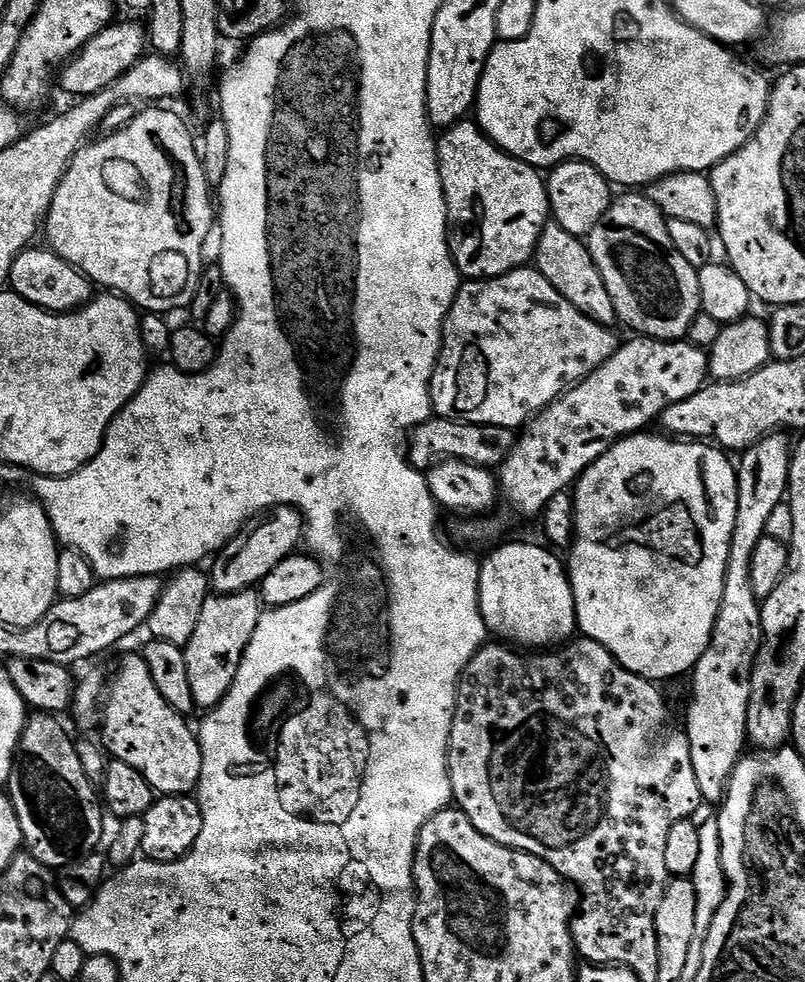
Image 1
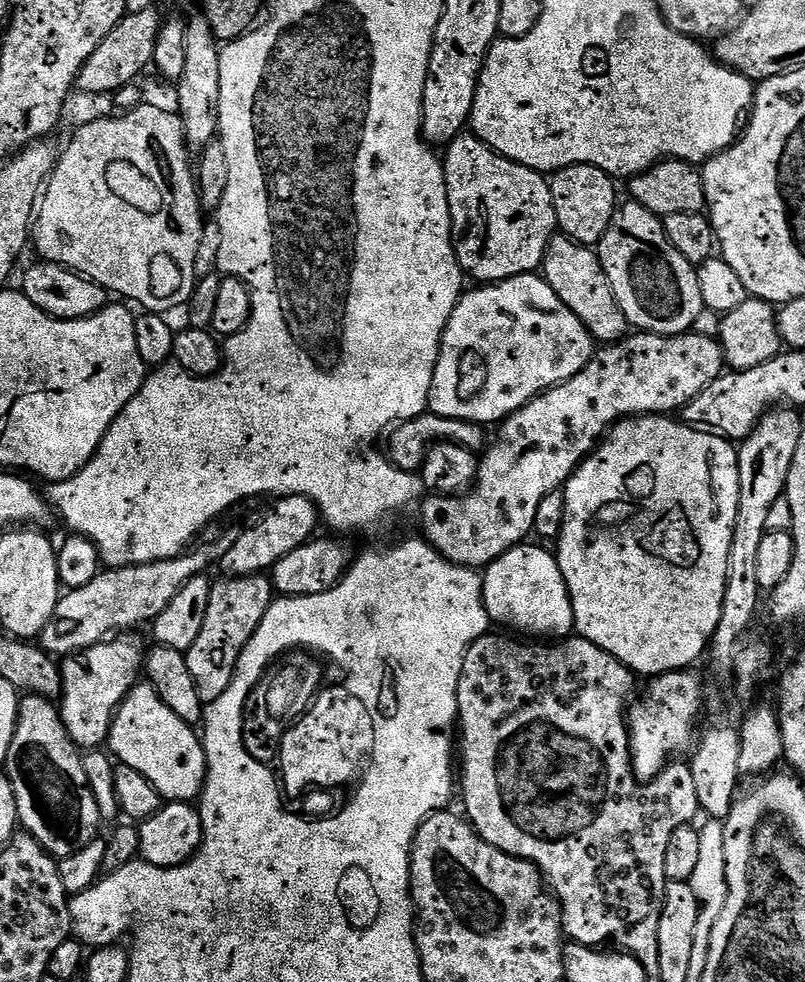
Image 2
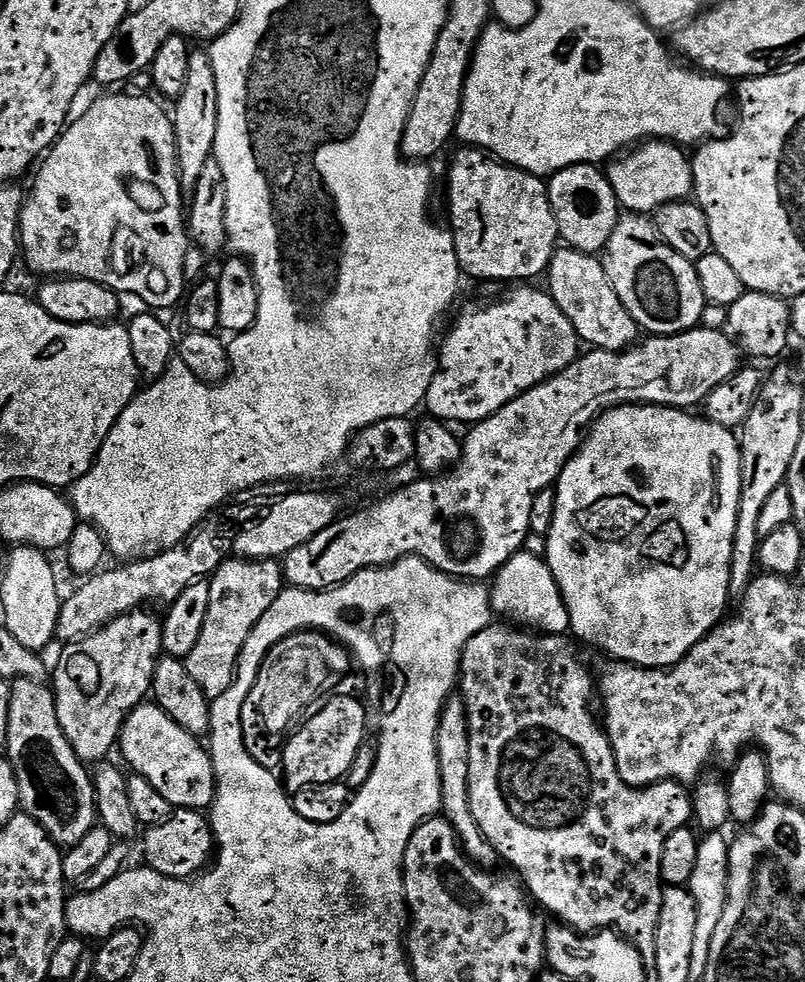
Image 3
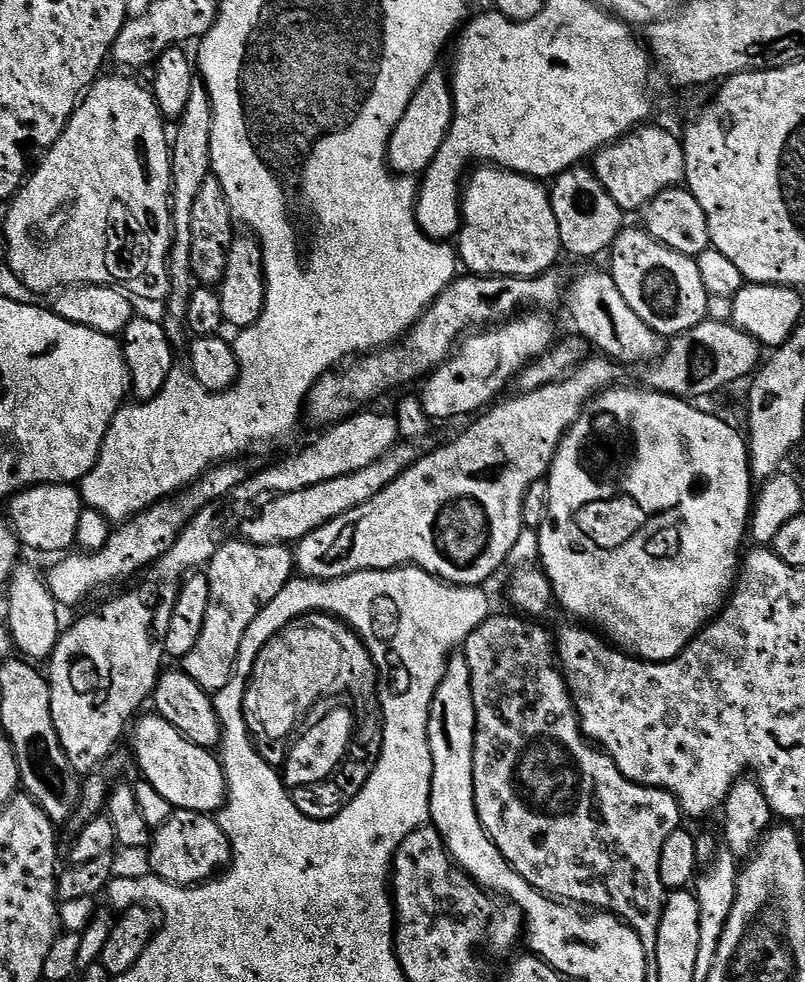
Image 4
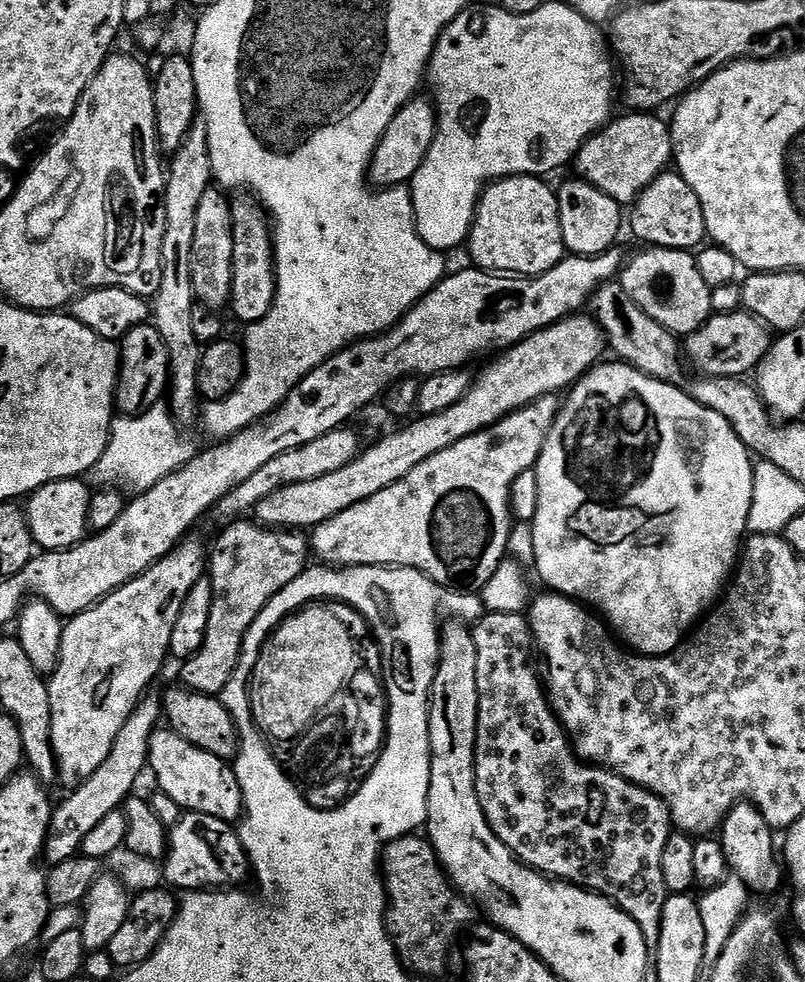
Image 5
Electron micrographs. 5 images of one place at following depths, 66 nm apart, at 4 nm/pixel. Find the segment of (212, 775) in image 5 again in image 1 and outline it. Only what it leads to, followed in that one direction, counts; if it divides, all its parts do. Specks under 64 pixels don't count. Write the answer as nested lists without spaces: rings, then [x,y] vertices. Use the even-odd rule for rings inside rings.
[[[143,655],[124,656],[120,660],[120,677],[112,684],[113,692],[106,696],[102,708],[102,728],[104,724],[104,740],[107,751],[126,766],[134,766],[138,774],[150,782],[153,793],[165,796],[186,796],[197,791],[202,774],[202,750],[197,733],[187,724],[185,717],[175,712],[168,705],[166,698],[158,694],[158,686],[154,686],[154,678],[150,678],[150,670],[146,670]]]

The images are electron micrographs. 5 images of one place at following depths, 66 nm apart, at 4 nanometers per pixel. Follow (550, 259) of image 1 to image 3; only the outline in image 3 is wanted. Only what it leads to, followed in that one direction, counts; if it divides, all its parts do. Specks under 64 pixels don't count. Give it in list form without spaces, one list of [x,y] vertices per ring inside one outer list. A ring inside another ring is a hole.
[[[567,246],[557,247],[548,264],[546,291],[558,302],[558,310],[570,318],[570,326],[578,333],[589,349],[601,348],[611,352],[622,352],[637,343],[638,325],[636,319],[622,306],[622,298],[614,290],[604,269],[603,259],[595,255],[578,252]]]

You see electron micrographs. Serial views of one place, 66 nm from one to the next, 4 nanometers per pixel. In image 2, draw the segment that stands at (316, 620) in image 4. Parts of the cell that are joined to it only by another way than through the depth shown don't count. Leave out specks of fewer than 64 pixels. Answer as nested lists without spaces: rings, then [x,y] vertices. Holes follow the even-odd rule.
[[[293,650],[281,656],[264,671],[261,680],[256,681],[256,689],[244,703],[244,745],[250,758],[259,764],[271,765],[281,755],[284,736],[312,707],[326,671],[325,665],[319,662],[311,651]]]

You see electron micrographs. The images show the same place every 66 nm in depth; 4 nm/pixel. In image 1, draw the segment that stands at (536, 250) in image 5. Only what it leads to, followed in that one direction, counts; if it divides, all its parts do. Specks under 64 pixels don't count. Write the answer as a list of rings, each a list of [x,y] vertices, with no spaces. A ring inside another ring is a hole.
[[[468,118],[443,129],[436,153],[448,207],[448,245],[461,277],[489,280],[525,267],[535,257],[538,238],[550,223],[545,177],[501,150]]]

